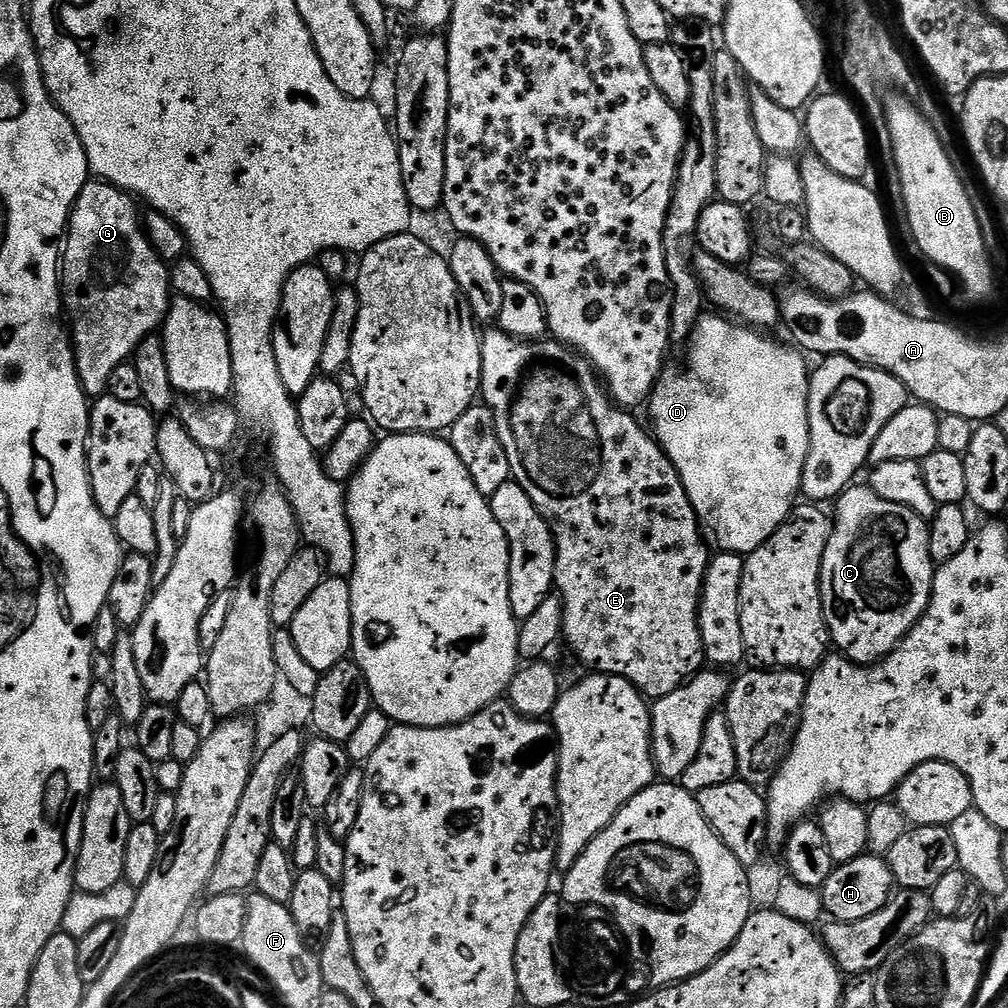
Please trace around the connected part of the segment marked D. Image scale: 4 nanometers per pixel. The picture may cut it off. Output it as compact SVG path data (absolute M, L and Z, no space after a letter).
M701 315L687 341L688 368L665 367L646 411L652 415L654 439L678 470L701 529L716 539L719 551L747 554L758 550L783 526L801 495L802 470L808 457L810 364L808 368L795 347L775 344L764 337L767 335L723 315L708 315Z

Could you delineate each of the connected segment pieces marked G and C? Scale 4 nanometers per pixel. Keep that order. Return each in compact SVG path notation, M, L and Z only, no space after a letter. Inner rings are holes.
M89 182L68 213L66 239L62 244L62 304L70 321L78 378L89 398L107 393L110 370L133 359L142 341L163 325L168 305L174 299L169 265L160 259L142 231L142 216L136 213L135 203L137 201L121 188L107 182Z
M849 486L835 501L830 542L822 558L820 597L824 620L833 645L856 664L878 664L904 640L904 636L922 618L932 597L934 565L930 558L929 521L901 504L878 498L867 486Z

